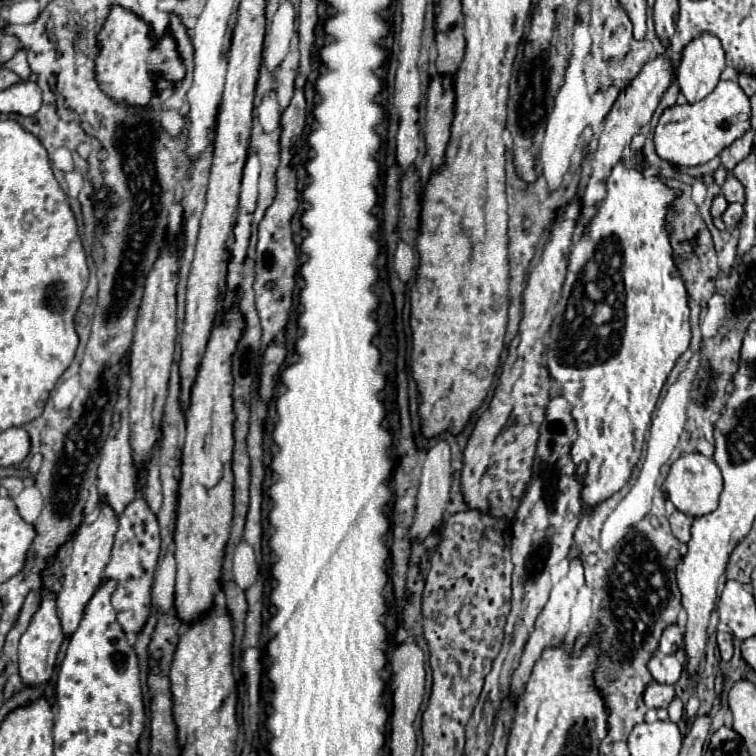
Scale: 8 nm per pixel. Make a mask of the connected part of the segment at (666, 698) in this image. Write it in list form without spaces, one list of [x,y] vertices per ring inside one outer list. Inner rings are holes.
[[[654,681],[644,691],[644,703],[652,709],[668,707],[674,697],[676,697],[676,693],[674,693],[672,685],[660,685],[660,683],[654,683]]]

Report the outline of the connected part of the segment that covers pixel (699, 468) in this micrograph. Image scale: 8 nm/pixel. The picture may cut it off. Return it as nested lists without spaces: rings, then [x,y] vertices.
[[[686,453],[672,463],[662,483],[662,491],[664,491],[664,497],[670,499],[678,511],[696,519],[700,515],[712,513],[718,507],[718,495],[722,491],[722,475],[718,465],[712,459],[704,457],[702,453]]]

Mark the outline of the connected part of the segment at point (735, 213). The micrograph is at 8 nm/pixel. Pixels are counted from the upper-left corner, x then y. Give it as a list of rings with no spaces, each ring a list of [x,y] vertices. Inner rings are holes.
[[[730,203],[728,209],[726,209],[724,215],[722,215],[722,221],[726,223],[726,227],[732,227],[732,225],[736,225],[742,217],[744,217],[744,207],[742,207],[740,203]]]

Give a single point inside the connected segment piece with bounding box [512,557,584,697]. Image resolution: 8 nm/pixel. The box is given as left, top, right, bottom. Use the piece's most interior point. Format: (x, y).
(552, 625)

